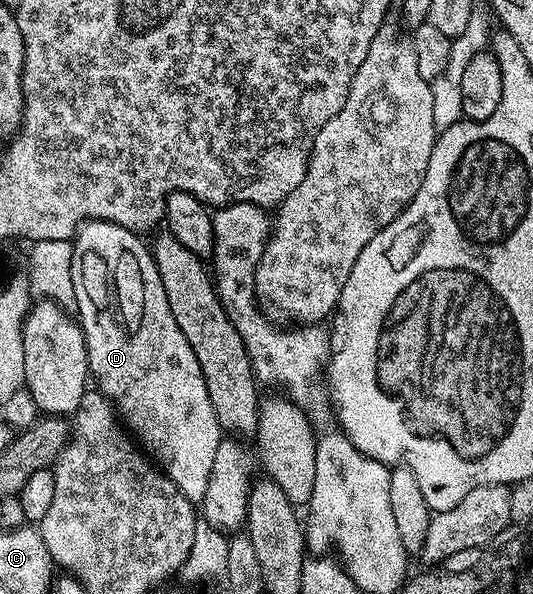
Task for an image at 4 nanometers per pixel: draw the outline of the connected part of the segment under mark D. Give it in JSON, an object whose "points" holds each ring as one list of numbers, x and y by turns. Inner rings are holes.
{"points":[[90,219,80,226,70,243,72,279,74,297,76,298,74,311,78,316,80,328,84,331,84,344,88,350,88,373,94,380,100,394,112,402,123,426,135,436,139,446,159,464,164,474,170,477,170,481,174,481,174,485,178,485,178,489,193,505,200,505,203,504,206,497,206,485,210,481,210,469,214,469,214,457,218,453,222,428,214,413,214,405,210,405,210,393,206,393,206,377,202,377,198,357,194,357,194,349,190,349,190,341,186,341,186,337,182,337,182,329,178,329,178,321,174,321,174,313,170,313,170,301,166,301,166,289,162,289,162,277,158,277,158,269,156,262,152,260,149,244,143,243,140,239,143,238,137,232,126,229,122,225,107,223,101,219]]}

